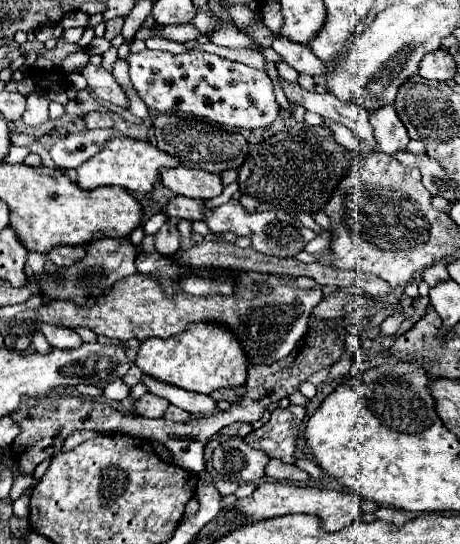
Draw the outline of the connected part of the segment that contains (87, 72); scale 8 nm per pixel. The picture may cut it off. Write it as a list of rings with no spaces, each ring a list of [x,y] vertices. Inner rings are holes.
[[[88,64],[82,68],[82,76],[88,80],[88,90],[92,90],[100,100],[106,100],[116,106],[128,106],[128,98],[124,96],[122,88],[114,80],[114,76],[104,70],[102,66]]]

